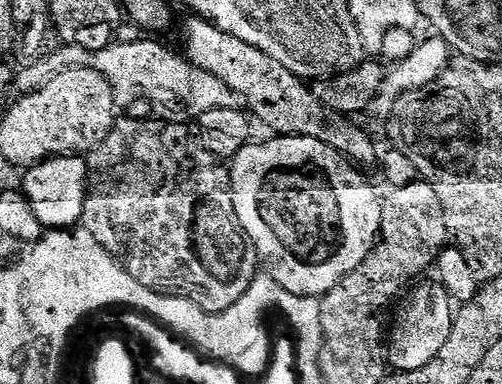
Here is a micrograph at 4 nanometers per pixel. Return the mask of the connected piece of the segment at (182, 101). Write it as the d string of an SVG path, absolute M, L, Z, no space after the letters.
M140 38L144 39L136 39L133 43L112 41L96 50L60 45L52 55L24 67L22 80L17 80L17 88L26 93L36 91L58 73L69 71L72 67L89 67L110 81L117 104L140 103L143 99L149 99L156 106L155 114L170 123L191 124L199 121L202 113L210 113L210 109L237 106L236 96L225 83L218 81L218 77L198 69L183 54L175 55L162 44L155 43L152 40L155 38Z

